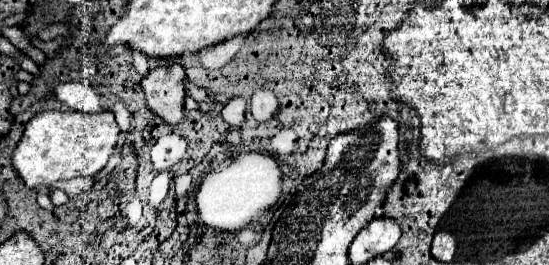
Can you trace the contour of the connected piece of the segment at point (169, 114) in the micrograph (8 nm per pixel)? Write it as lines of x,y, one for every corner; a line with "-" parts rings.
180,64
158,66
142,80
148,108
166,124
176,126
184,120
184,70

